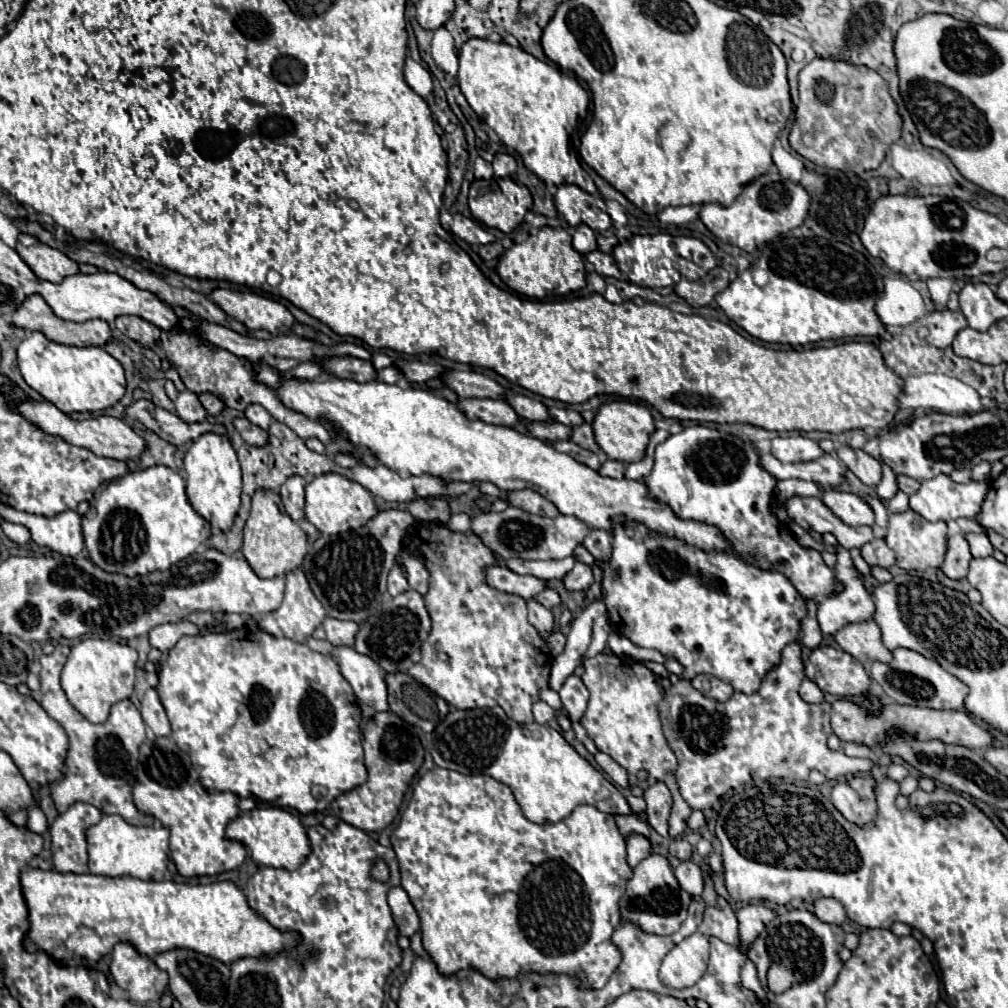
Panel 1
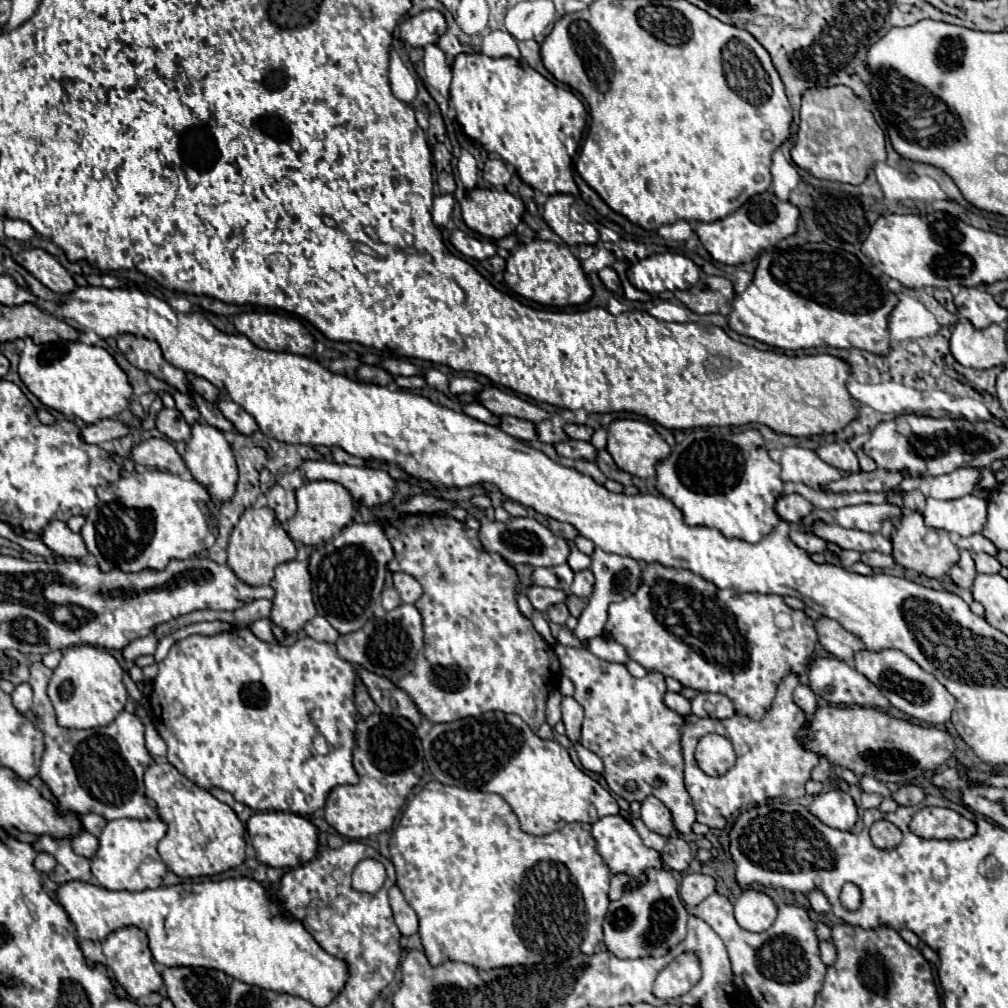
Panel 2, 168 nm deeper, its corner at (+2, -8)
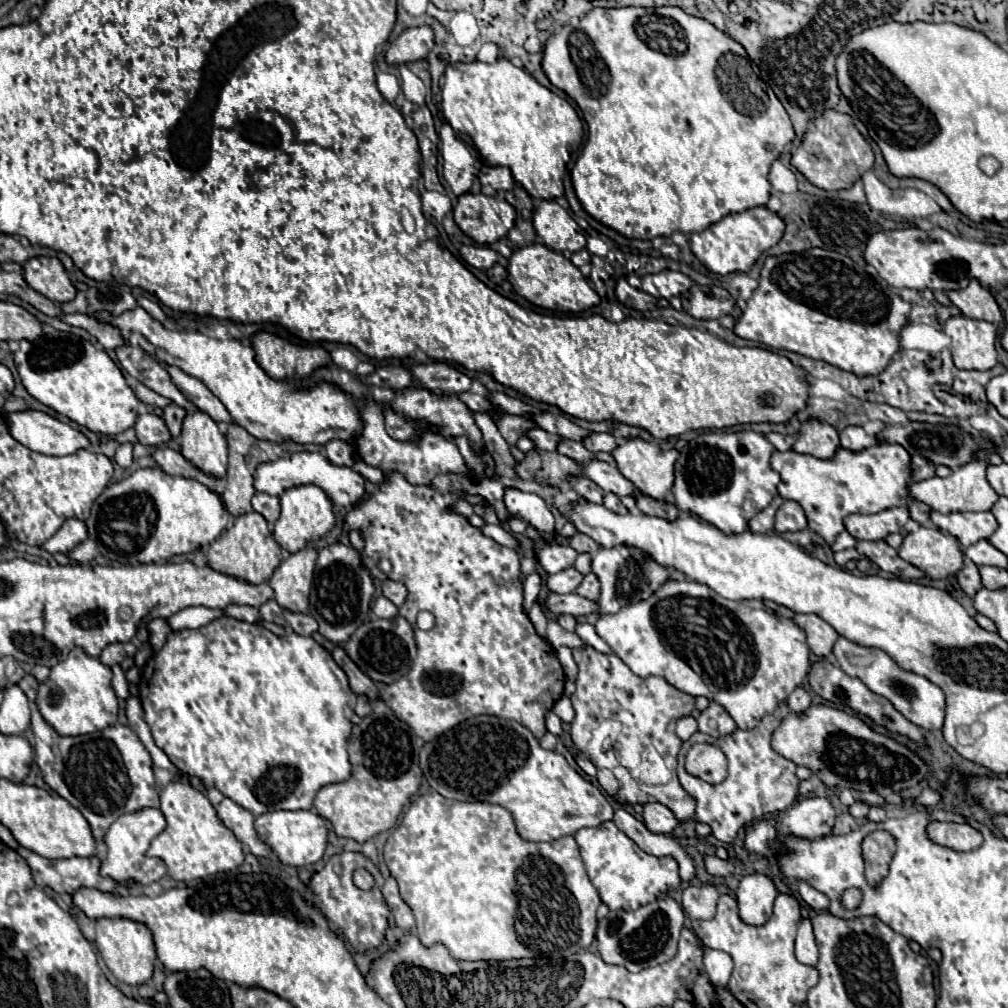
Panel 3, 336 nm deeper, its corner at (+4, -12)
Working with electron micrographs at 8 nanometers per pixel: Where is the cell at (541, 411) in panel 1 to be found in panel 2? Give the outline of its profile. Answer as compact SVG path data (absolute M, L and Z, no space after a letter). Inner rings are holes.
M543 420L537 424L537 434L539 440L545 444L559 444L559 442L567 442L569 436L565 436L563 428L555 428L551 420Z

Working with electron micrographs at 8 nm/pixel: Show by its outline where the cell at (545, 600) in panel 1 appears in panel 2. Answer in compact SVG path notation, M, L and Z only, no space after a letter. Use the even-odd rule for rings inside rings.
M557 604L557 606L549 608L547 614L549 614L549 620L555 622L555 624L565 624L567 618L569 618L569 610L567 610L565 604Z

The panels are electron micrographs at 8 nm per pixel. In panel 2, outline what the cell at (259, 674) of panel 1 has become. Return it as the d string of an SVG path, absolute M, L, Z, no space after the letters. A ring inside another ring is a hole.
M233 628L229 632L221 632L221 634L213 634L213 636L193 634L193 636L179 640L169 650L167 658L159 662L159 672L151 684L149 704L153 710L153 724L167 744L167 760L183 776L187 776L193 784L197 784L199 788L205 788L205 790L217 786L217 788L233 794L233 798L237 802L241 802L257 812L281 810L281 812L295 812L295 814L307 816L307 814L325 806L325 800L327 800L327 794L331 792L331 788L335 788L339 784L357 784L359 782L359 776L357 776L353 762L351 762L353 732L355 732L355 718L353 716L357 710L355 710L355 704L349 698L349 694L355 694L355 688L357 688L355 678L357 678L357 672L355 672L353 664L343 660L337 654L335 644L315 642L313 638L299 638L291 646L281 646L279 642L259 640L247 628Z

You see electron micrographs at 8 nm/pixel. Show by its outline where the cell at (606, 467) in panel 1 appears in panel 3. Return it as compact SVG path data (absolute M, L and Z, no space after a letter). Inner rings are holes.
M607 492L607 494L605 494L605 500L603 500L603 504L605 504L609 510L617 512L617 514L625 514L625 512L627 512L627 508L621 504L619 496L615 496L613 492Z

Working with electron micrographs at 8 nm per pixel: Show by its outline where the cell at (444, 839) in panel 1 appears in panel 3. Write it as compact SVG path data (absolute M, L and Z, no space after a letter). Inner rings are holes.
M427 792L419 798L415 798L405 812L401 824L393 830L385 844L385 862L391 870L391 876L395 876L403 900L409 904L409 908L415 914L417 920L417 936L423 946L431 944L443 944L449 954L455 960L517 960L517 958L537 958L537 956L551 956L557 952L559 956L571 956L583 948L589 948L595 940L597 930L597 908L601 904L599 892L595 892L595 886L591 884L585 864L579 856L579 846L573 836L563 836L553 842L527 842L515 832L515 822L511 812L507 812L503 806L489 804L489 802L459 802L443 798L439 792Z

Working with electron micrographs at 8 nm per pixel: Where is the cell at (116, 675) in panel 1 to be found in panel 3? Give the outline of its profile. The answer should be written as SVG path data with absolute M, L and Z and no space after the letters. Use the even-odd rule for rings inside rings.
M75 648L69 656L51 668L51 674L45 682L39 684L37 704L43 718L61 734L61 736L81 736L117 722L119 702L113 690L113 672L99 658L87 656L83 648Z

